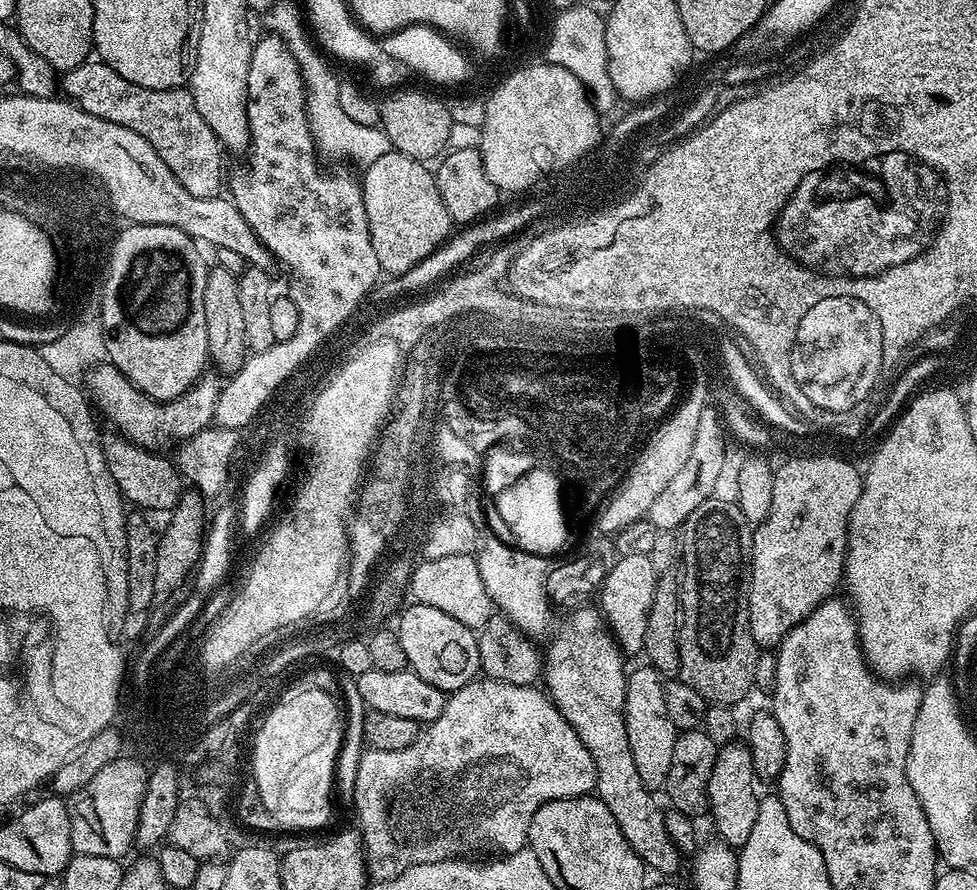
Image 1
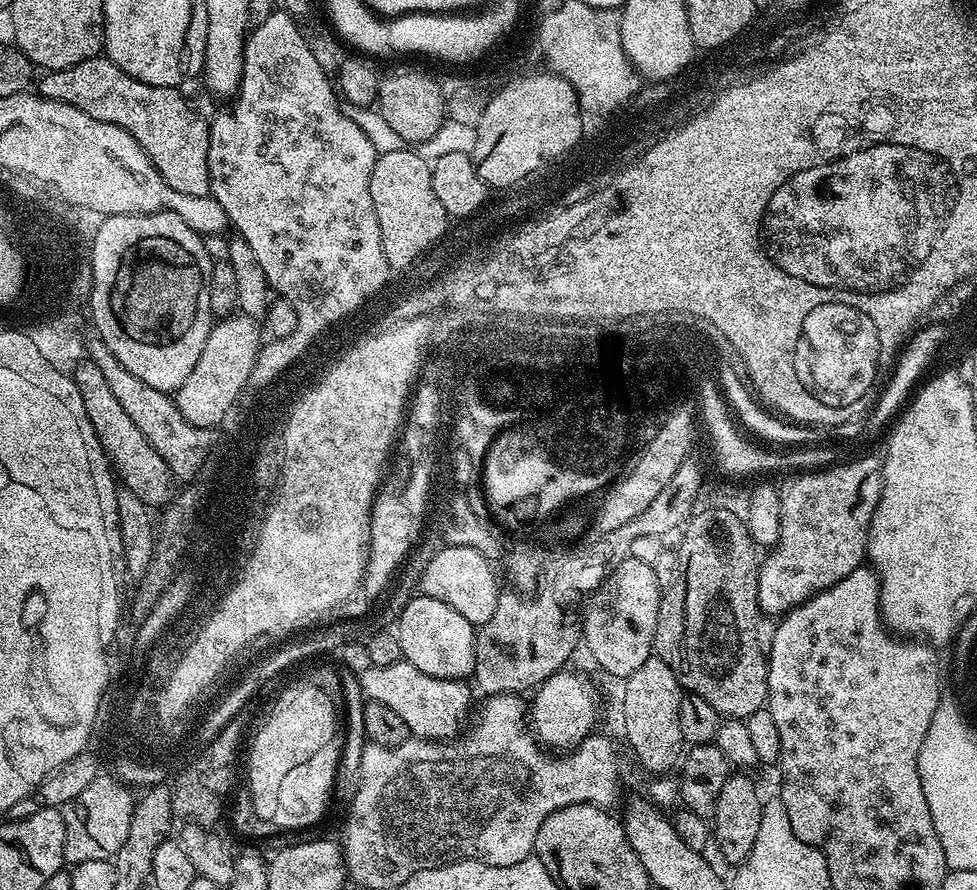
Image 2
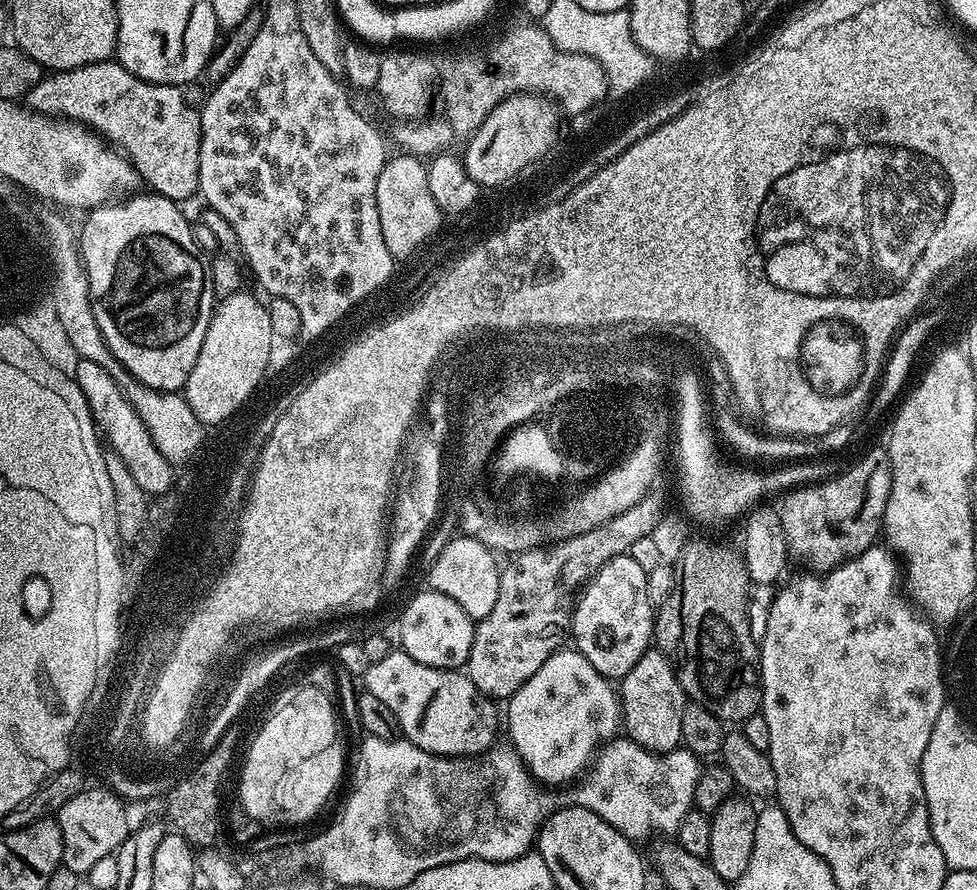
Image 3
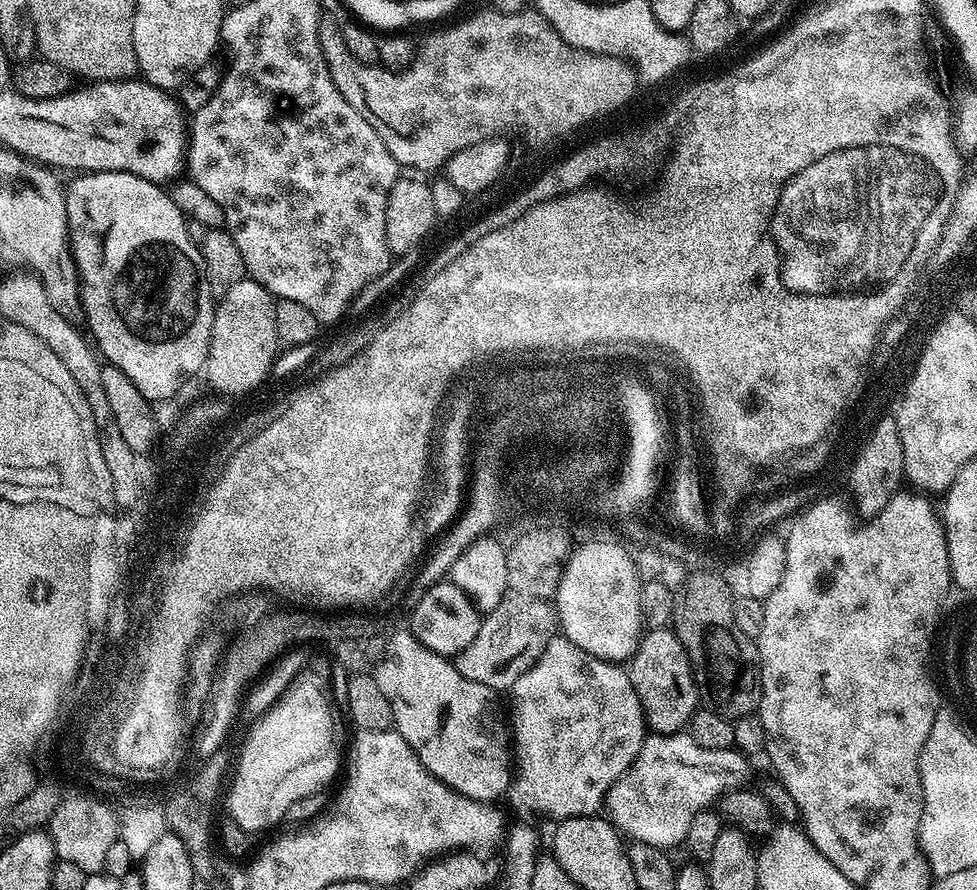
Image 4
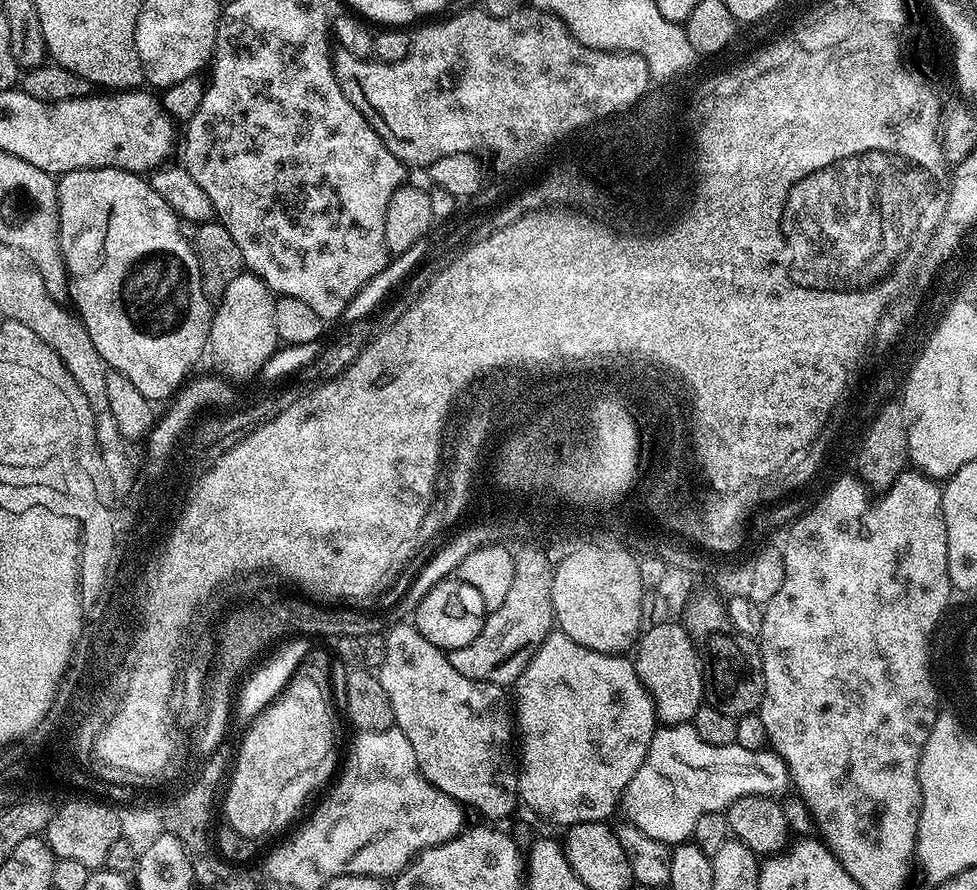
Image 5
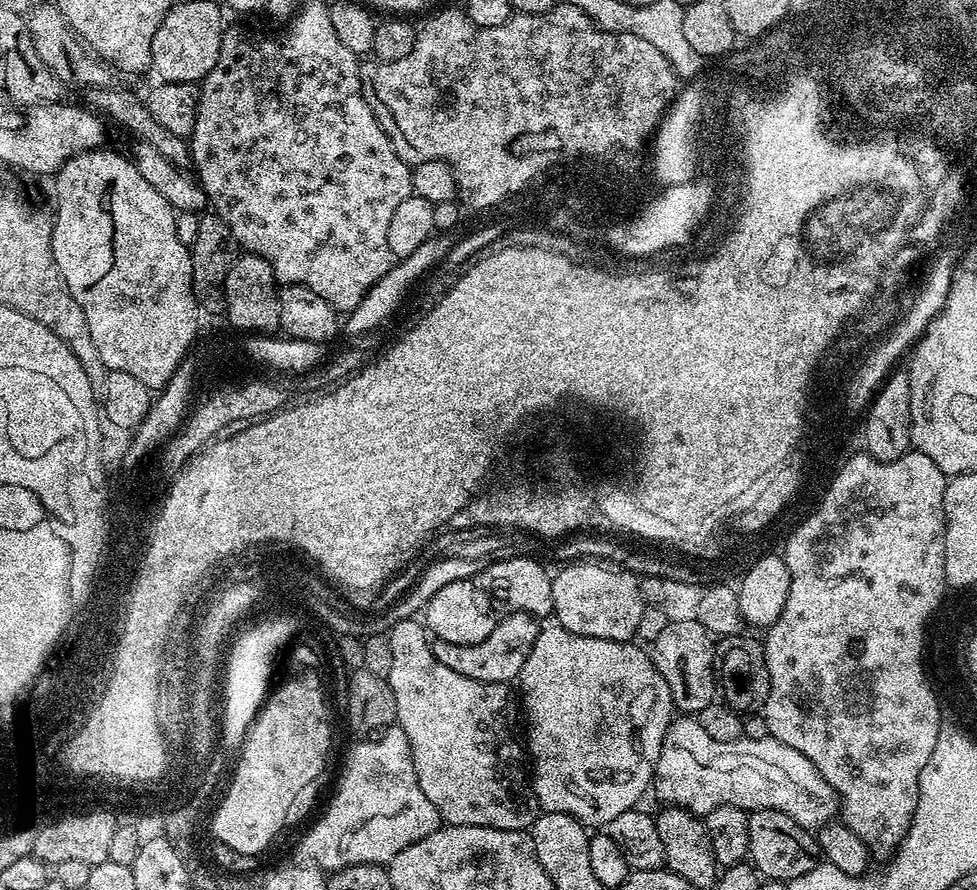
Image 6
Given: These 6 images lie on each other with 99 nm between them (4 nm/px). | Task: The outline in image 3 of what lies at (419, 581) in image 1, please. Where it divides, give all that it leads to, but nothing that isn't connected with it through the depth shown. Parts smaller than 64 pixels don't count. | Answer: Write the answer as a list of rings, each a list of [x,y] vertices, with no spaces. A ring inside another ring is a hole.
[[[453,535],[448,545],[431,561],[428,568],[427,587],[434,592],[446,594],[446,598],[454,598],[462,610],[474,621],[479,622],[494,610],[494,602],[498,602],[498,582],[500,581],[501,565],[496,564],[497,553],[491,548],[482,546],[472,536]]]

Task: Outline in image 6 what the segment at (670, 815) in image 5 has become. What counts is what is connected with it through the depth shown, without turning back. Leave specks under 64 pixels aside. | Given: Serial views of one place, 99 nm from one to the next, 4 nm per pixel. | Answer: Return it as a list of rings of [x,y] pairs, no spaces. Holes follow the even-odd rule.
[[[673,719],[656,763],[654,792],[656,788],[661,805],[683,808],[699,818],[707,818],[722,807],[734,807],[752,814],[759,808],[781,812],[800,830],[817,830],[835,821],[837,794],[814,763],[796,748],[776,746],[773,749],[769,756],[760,752],[732,752],[736,750],[714,742],[714,738],[702,730],[699,719]]]

